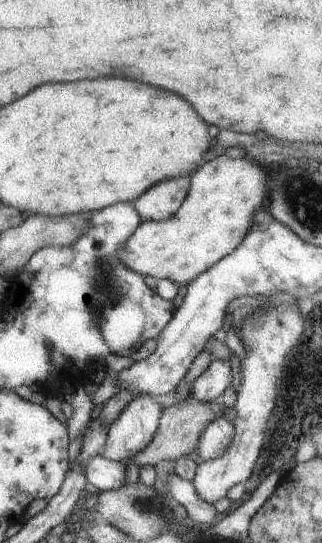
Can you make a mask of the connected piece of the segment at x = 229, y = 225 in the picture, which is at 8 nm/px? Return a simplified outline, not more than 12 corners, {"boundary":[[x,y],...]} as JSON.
{"boundary":[[216,157],[118,257],[186,286],[239,247],[266,175]]}

